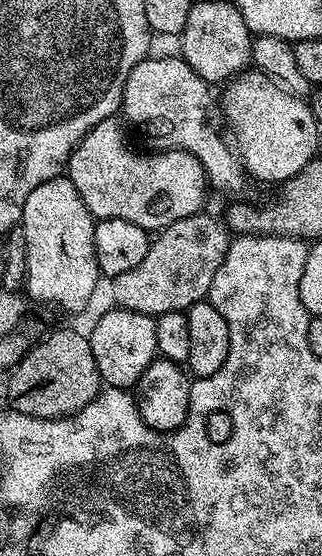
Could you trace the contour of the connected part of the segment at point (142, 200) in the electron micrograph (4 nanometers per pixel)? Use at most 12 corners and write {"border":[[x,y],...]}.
{"border":[[98,121],[66,177],[93,220],[156,233],[201,214],[198,157]]}

